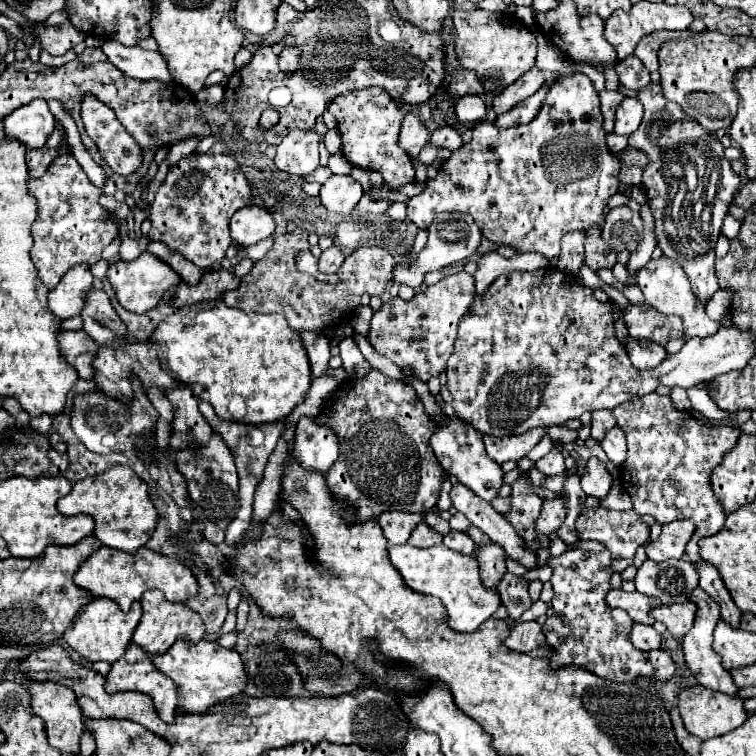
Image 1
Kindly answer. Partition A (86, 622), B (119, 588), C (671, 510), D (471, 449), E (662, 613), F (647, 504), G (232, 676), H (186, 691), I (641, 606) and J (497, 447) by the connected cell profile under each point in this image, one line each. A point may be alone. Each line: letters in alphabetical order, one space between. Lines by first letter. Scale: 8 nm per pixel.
A
B
C F
D
E
G H
I
J

